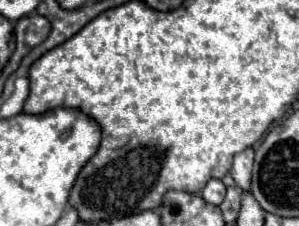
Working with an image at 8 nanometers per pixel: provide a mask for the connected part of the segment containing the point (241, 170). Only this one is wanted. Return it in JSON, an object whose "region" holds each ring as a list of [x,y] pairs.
{"region":[[[248,148],[240,154],[234,156],[234,164],[230,170],[230,176],[234,178],[236,186],[244,192],[250,190],[250,172],[252,172],[252,162],[254,162],[254,150]]]}

